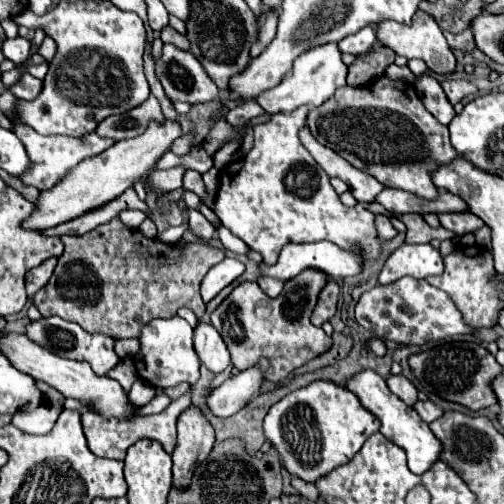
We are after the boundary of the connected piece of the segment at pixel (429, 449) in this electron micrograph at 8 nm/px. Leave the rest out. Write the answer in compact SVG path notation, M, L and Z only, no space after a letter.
M364 370L360 372L358 376L354 376L352 380L346 382L346 388L350 388L360 404L364 408L368 408L368 412L372 412L378 420L380 420L380 432L394 444L398 444L400 448L406 450L408 454L408 468L414 472L414 474L422 474L426 472L428 468L432 468L434 462L440 460L440 454L442 454L442 444L438 444L438 438L430 432L428 424L414 412L414 408L410 408L408 404L404 404L402 400L398 400L392 392L388 392L388 386L386 386L386 380L382 376L378 376L376 372L372 370Z

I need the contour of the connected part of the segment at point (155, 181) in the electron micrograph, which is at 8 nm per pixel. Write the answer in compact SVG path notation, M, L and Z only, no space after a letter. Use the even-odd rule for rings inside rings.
M180 166L170 168L170 170L154 170L148 176L150 190L156 192L156 194L162 194L162 192L170 192L170 190L182 188L184 172L186 172L186 168L180 168Z

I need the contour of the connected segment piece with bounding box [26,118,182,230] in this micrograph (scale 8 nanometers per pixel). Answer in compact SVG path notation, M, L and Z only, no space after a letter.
M166 118L162 124L150 124L150 128L142 136L120 140L106 152L82 160L54 188L40 192L36 212L26 220L26 228L52 228L56 224L62 224L62 220L72 220L76 216L82 216L90 208L100 208L102 204L118 198L126 188L134 186L134 182L140 182L140 178L162 158L164 152L170 150L172 142L180 134L180 122Z

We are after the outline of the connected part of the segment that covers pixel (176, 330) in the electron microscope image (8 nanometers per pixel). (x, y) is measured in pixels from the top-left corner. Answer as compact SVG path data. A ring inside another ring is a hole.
M172 316L166 320L152 320L142 328L140 334L140 352L136 354L136 368L140 378L150 382L152 386L170 388L180 382L194 384L200 378L200 360L192 346L192 326L180 316Z

